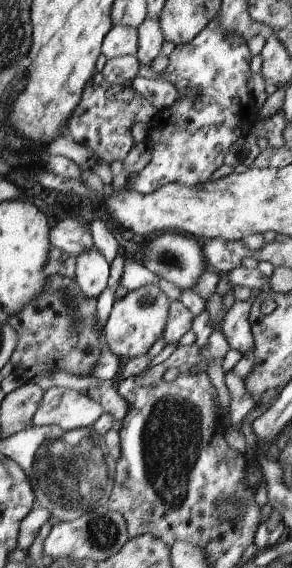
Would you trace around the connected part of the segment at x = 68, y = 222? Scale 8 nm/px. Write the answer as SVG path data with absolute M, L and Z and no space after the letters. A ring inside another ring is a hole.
M64 219L56 222L49 228L49 248L58 248L61 252L67 252L70 256L80 256L84 250L94 247L90 230L86 221L80 219Z

